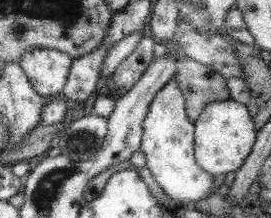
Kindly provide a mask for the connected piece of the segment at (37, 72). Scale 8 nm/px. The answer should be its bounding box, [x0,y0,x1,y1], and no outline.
[19,48,73,97]

